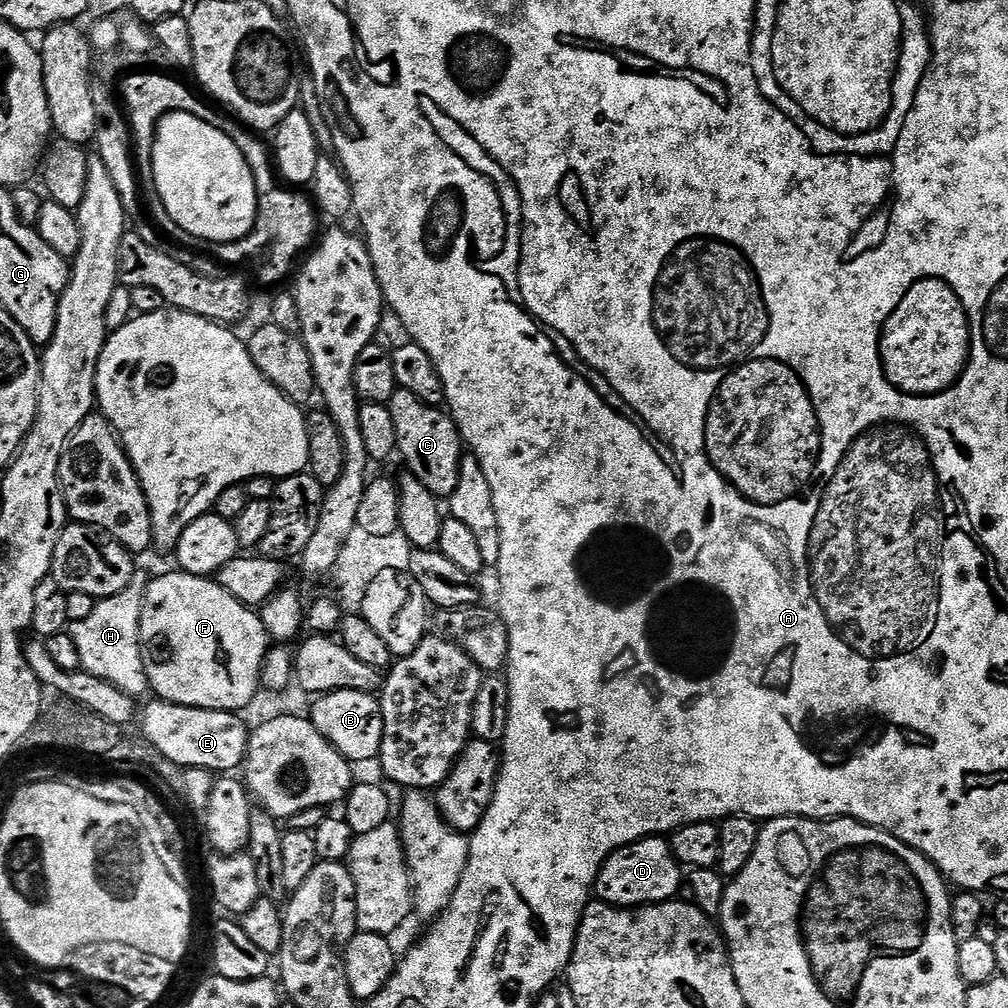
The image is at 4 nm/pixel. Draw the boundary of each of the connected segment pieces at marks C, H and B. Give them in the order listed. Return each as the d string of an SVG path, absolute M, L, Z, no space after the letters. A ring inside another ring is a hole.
M396 389L394 398L387 404L390 410L390 418L394 418L394 430L398 430L398 449L399 459L404 459L408 463L407 471L418 478L418 482L422 482L422 486L426 486L426 490L430 490L438 498L450 498L454 494L454 486L458 486L458 474L460 473L460 458L465 455L466 445L460 439L460 432L456 428L456 422L451 415L443 407L435 404L427 404L418 398L414 398L414 394L410 394L410 390Z
M147 575L133 576L126 590L107 596L105 600L96 601L94 611L82 618L82 622L72 624L70 628L74 646L78 646L80 668L118 686L118 690L133 698L141 698L140 696L149 695L150 692L140 645L142 606L148 581Z
M340 689L315 697L311 715L313 726L334 745L349 762L375 761L380 754L384 737L384 719L380 701L373 693Z

